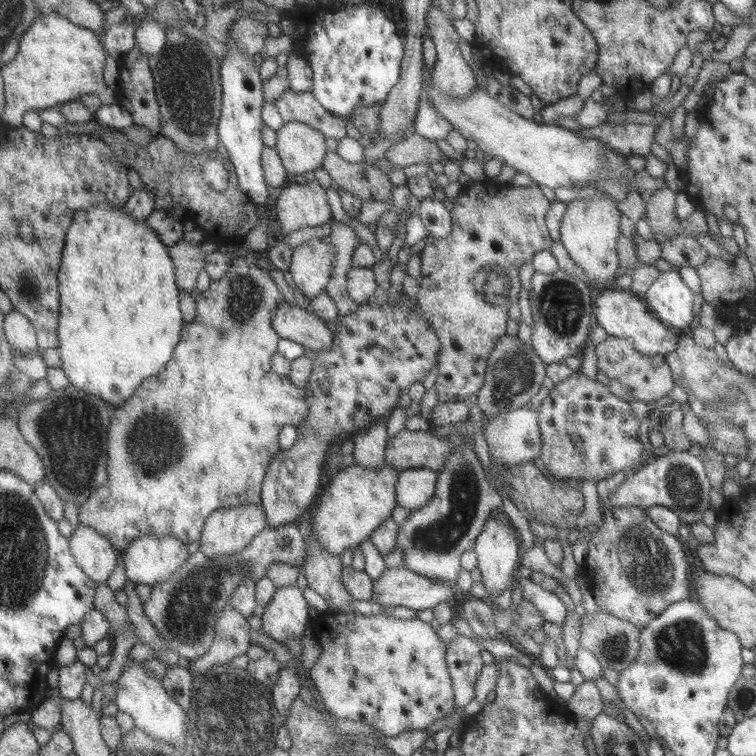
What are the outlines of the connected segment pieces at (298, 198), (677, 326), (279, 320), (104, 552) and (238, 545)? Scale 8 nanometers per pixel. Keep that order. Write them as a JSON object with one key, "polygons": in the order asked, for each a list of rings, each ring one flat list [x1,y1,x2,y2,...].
{"polygons":[[[312,176,305,183,292,179,284,186,276,199,274,214,281,224,277,232,280,238,298,228,320,226,333,218,326,189]],[[671,269,660,271,658,278,642,296,642,302,660,322,680,332,694,320,692,296,694,294,680,277,680,271]],[[282,302,272,316,273,328,282,339,297,341,313,354,333,347,334,333,317,314,294,303]],[[79,525,70,536,77,566,97,585,106,583,118,565,116,548,88,526]],[[248,504,216,510,206,520,199,551,213,558,246,549,269,522,261,505]]]}

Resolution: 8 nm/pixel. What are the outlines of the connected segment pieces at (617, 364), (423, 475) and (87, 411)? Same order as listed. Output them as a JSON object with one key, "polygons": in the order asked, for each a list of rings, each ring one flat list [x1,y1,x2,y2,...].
{"polygons":[[[608,337,602,343,596,345,598,368,608,378,618,380,624,388,630,389,635,399,642,402,656,402,674,388,674,379,664,355,646,356,636,350,632,341,624,338]],[[429,468,404,469,397,478,398,507,410,512,425,507,437,491,438,473]],[[69,385,52,389,44,400,31,401,18,412,17,423,26,442,40,455,45,480,65,503,85,504,109,479,108,448,110,414,114,407,84,389]]]}

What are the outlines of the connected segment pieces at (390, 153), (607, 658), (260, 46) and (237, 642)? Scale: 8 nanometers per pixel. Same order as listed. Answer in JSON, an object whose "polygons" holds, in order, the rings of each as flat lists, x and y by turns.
{"polygons":[[[414,132,404,139,394,141,386,150,385,158,393,168,401,168,414,164,436,163,442,155,443,152,434,141]],[[598,608,594,614,587,614,585,618,580,619,579,648,590,650,603,668,612,668,620,672,636,661,641,647,639,629,631,622]],[[251,17,236,18,228,32,249,56,261,55,265,51,266,40,270,37,267,24]],[[226,604,225,610,217,615,217,637,213,641,213,647,188,664,193,676,196,677,218,664,228,665,236,656,246,654,251,646,249,630,249,619,242,616,232,604]]]}

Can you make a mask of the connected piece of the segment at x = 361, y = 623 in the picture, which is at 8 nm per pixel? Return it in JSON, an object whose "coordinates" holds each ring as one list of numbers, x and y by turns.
{"coordinates":[[323,612,311,619,311,629,322,652,309,675,326,708,334,716,364,722,385,737,394,737,410,730,424,730,454,708,456,689,445,660,448,646,438,637,431,623,423,618,402,620,384,614,364,616,355,612]]}

